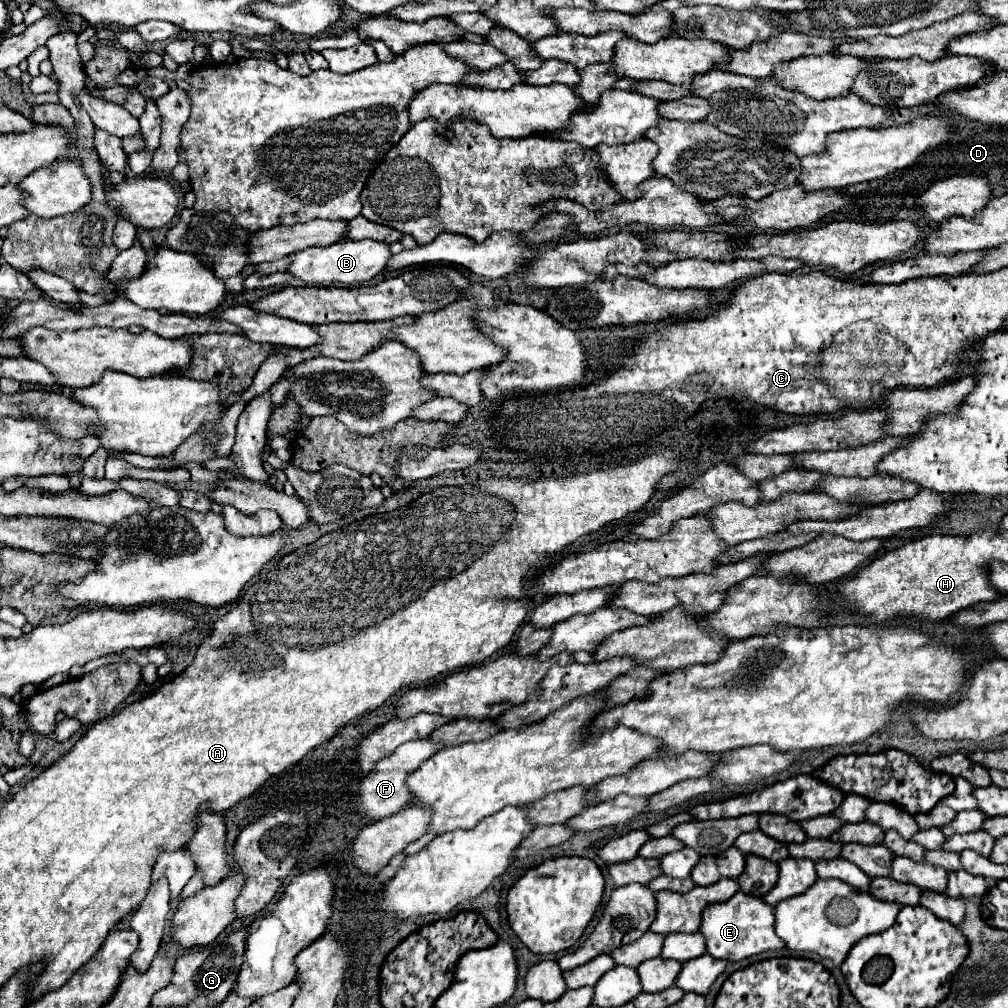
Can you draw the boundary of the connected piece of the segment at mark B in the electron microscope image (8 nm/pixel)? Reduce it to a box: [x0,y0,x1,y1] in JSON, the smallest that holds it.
[288,240,390,286]

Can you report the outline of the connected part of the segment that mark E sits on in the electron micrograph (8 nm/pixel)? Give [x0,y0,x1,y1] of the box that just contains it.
[700,892,784,962]

